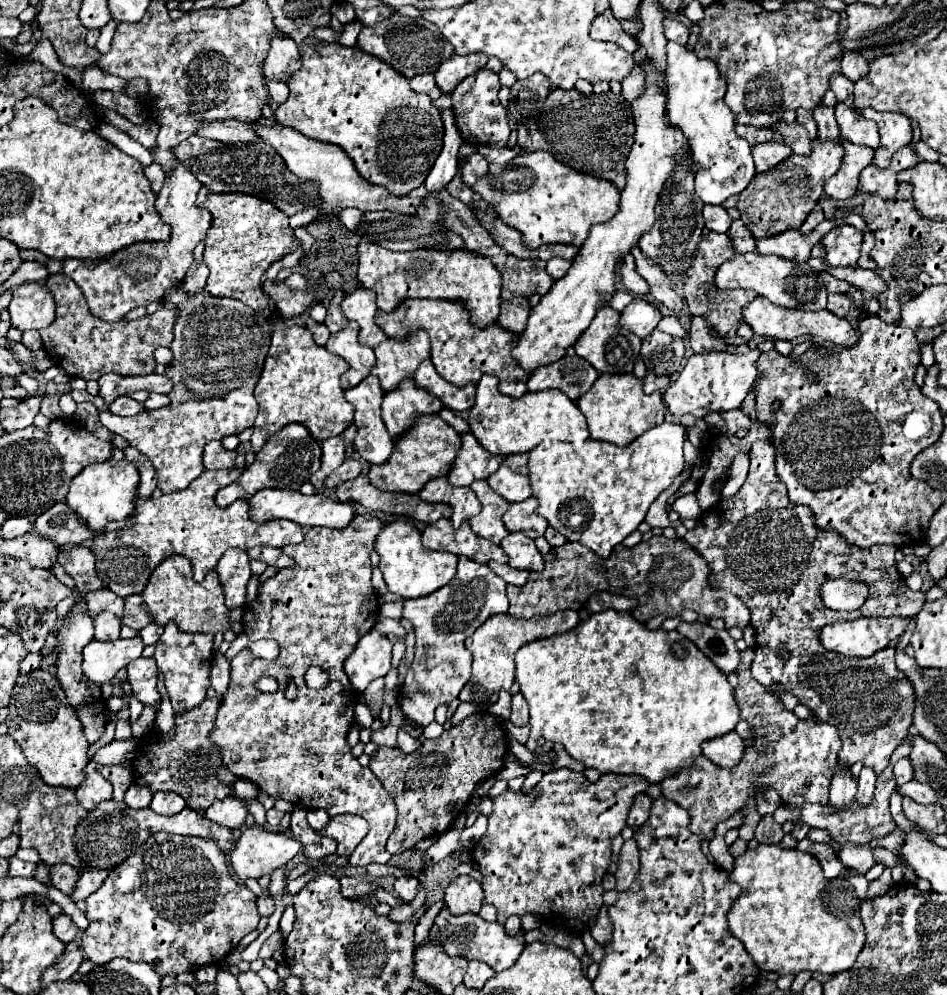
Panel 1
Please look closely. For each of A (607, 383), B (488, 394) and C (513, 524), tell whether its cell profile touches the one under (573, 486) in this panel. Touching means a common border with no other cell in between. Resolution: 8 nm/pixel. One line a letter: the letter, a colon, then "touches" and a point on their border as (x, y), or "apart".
A: touches (625, 445)
B: touches (560, 441)
C: touches (537, 510)

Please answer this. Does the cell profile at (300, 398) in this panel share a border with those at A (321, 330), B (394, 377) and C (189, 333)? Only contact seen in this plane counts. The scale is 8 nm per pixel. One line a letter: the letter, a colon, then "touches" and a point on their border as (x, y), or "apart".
A: touches (314, 340)
B: apart
C: touches (260, 375)

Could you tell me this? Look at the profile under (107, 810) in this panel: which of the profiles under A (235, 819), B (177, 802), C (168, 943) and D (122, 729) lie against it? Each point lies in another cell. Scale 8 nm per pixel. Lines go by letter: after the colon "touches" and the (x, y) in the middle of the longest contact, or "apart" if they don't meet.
A: touches (217, 823)
B: touches (164, 814)
C: touches (174, 833)
D: apart

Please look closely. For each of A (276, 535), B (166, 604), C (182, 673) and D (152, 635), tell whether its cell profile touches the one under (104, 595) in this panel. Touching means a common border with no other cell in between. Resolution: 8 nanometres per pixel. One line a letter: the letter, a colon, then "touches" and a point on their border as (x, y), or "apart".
A: touches (113, 592)
B: apart
C: apart
D: apart

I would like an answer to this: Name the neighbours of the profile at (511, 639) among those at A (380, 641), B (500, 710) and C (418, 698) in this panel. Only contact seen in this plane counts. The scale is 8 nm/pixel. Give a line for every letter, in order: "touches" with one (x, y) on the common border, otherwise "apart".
A: apart
B: touches (498, 698)
C: touches (470, 651)

